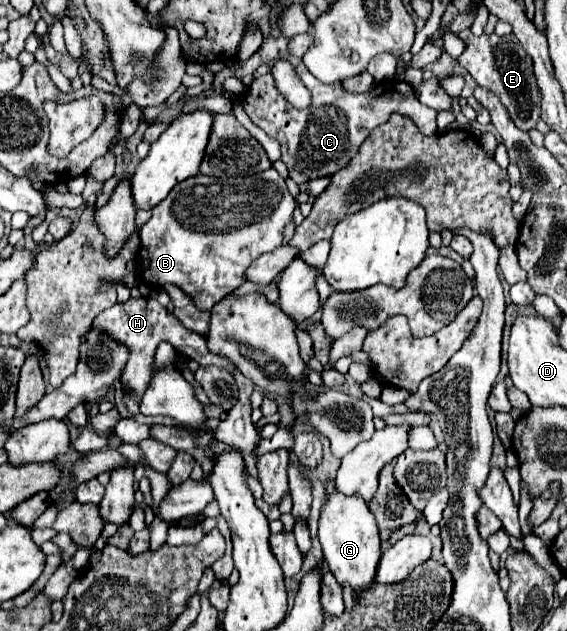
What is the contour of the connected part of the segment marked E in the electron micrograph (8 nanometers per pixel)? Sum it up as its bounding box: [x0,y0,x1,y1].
[457,30,551,134]

